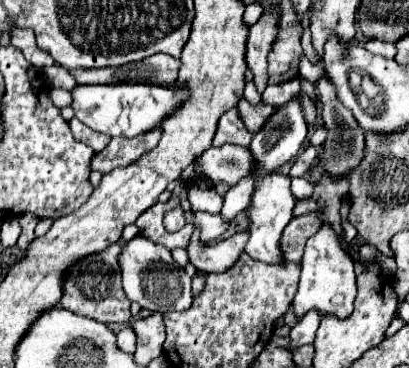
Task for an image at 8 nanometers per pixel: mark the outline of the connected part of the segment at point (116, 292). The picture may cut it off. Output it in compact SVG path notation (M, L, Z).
M114 243L110 245L110 249L104 249L102 253L86 255L82 261L70 265L70 271L66 271L66 279L62 281L60 307L102 321L104 325L126 323L130 319L130 301L122 289L118 255L120 255L120 245Z

